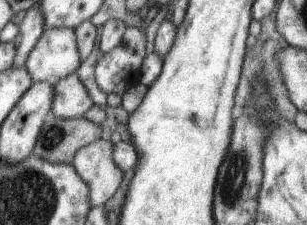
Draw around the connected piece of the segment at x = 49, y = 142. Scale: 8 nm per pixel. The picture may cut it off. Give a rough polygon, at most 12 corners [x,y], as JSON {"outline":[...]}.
{"outline":[[50,112],[33,154],[72,164],[78,149],[101,137],[86,118]]}

